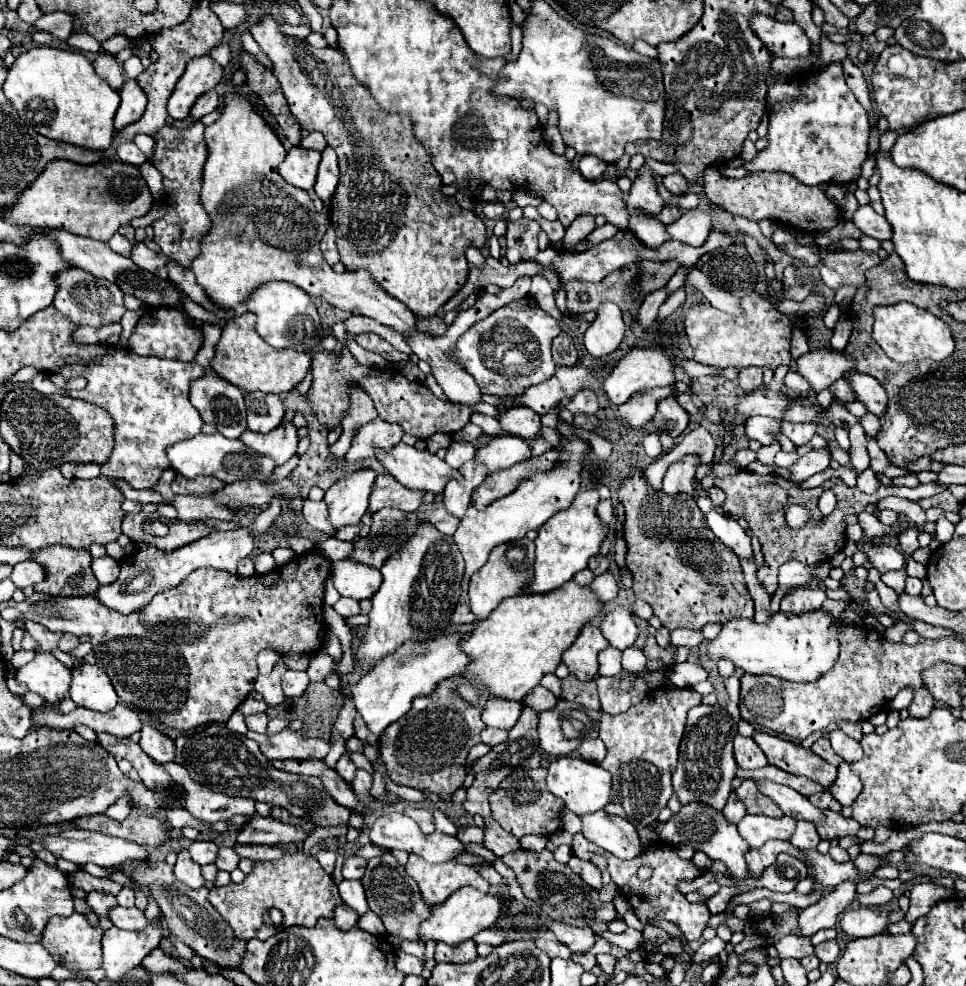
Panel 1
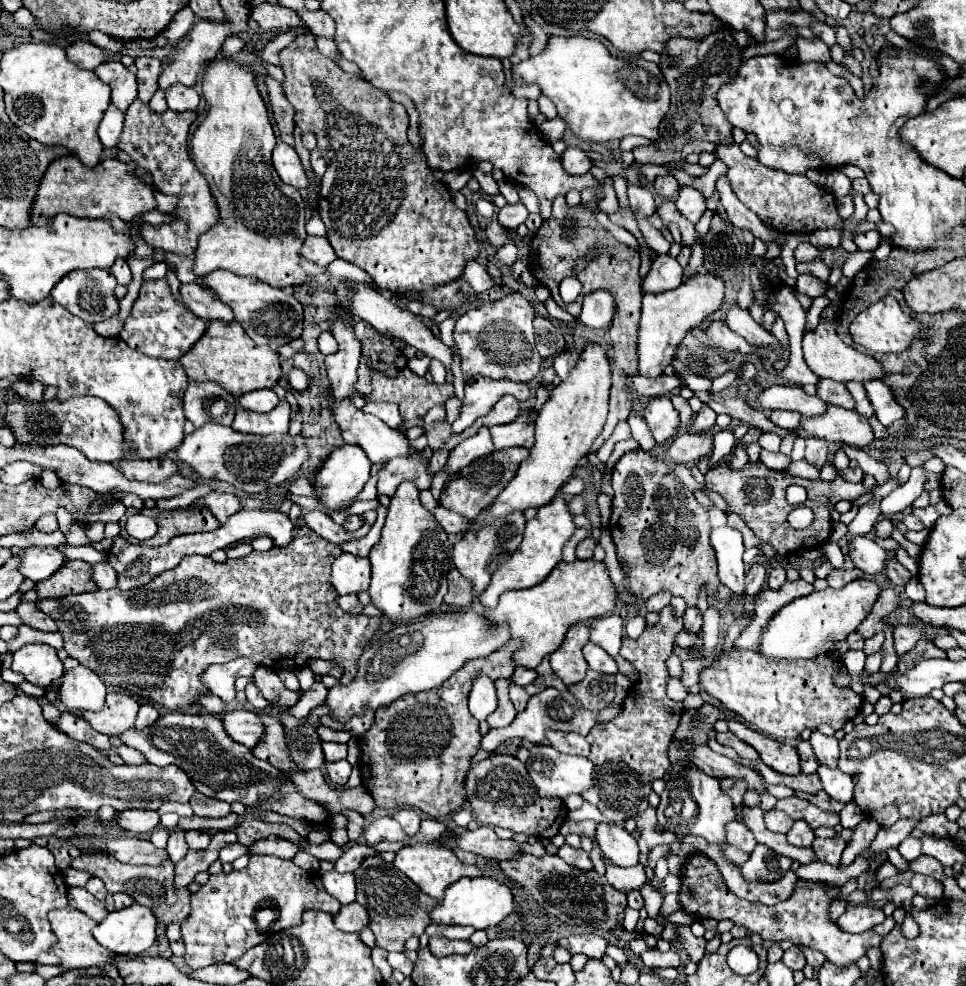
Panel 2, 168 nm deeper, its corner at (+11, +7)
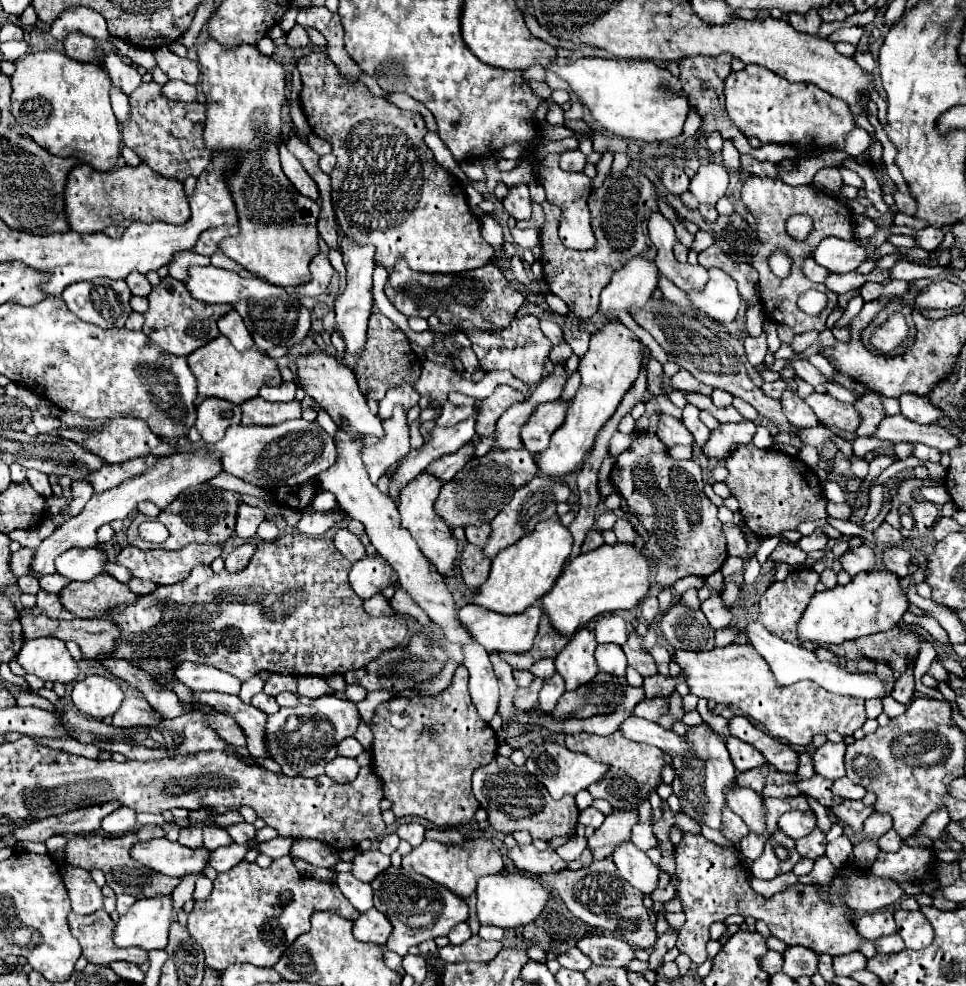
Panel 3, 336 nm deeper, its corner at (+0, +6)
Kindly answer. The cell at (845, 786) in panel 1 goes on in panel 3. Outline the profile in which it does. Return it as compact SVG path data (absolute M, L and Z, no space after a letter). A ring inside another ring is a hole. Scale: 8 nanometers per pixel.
M843 777L833 783L833 793L841 799L863 799L867 791L861 785L855 785L847 777Z

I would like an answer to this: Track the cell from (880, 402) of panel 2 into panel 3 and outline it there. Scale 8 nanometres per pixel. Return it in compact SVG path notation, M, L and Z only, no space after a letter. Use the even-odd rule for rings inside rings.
M909 393L909 395L901 395L899 401L901 401L901 413L915 423L937 423L945 417L945 413L941 413L941 409L931 405L927 397Z

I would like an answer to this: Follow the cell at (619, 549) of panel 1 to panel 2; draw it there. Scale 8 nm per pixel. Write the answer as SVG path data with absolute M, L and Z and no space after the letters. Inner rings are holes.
M600 494L598 496L598 506L600 506L600 512L602 512L602 526L607 528L612 513L612 498Z

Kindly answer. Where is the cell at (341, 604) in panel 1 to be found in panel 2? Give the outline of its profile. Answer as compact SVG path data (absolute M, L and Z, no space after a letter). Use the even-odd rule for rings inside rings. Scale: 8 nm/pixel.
M356 594L338 596L338 606L340 606L344 612L352 612L352 614L360 614L360 612L362 612L362 606L360 606Z

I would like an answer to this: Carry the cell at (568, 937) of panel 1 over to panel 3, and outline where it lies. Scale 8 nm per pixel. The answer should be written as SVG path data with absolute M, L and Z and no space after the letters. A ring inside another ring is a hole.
M583 937L577 947L593 961L593 965L609 965L609 967L627 967L635 959L635 951L627 941L615 937Z

